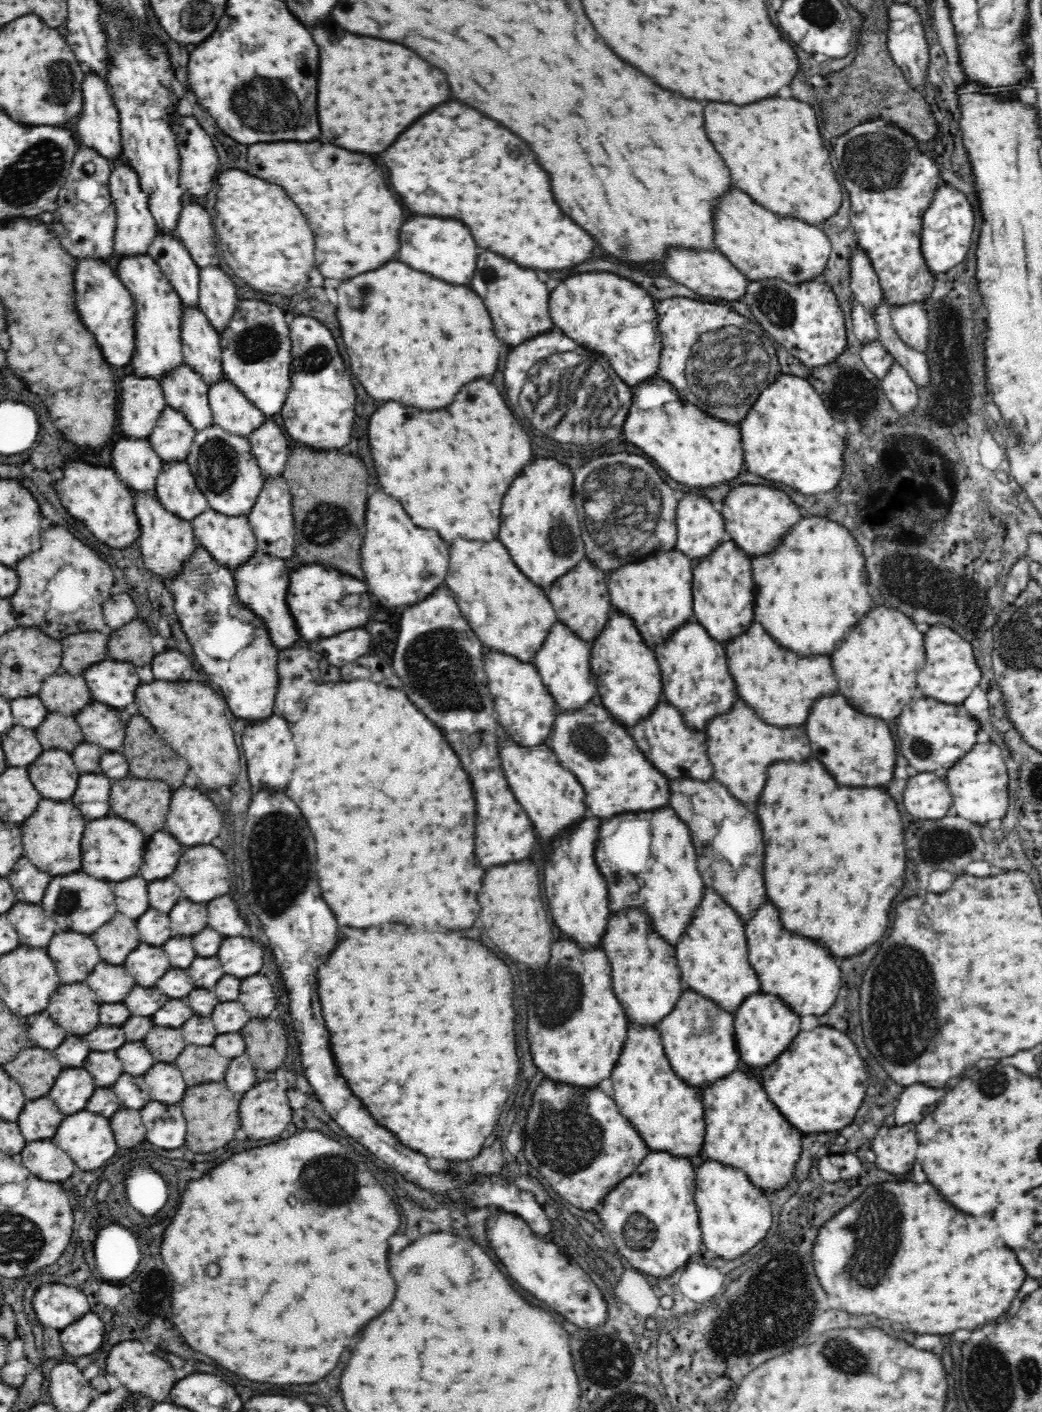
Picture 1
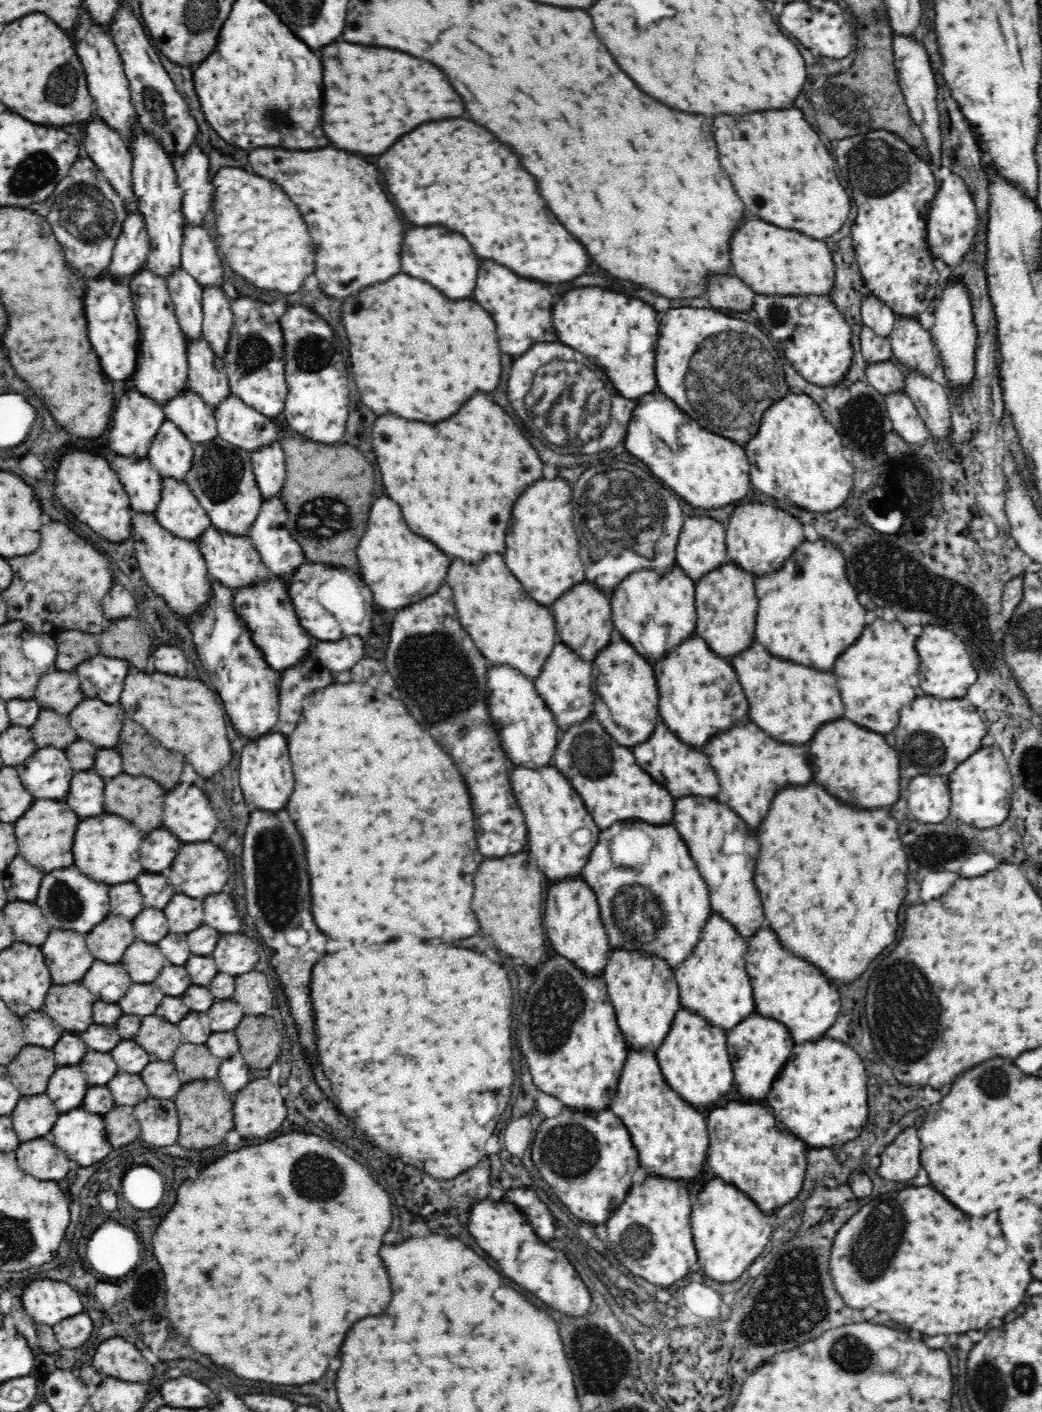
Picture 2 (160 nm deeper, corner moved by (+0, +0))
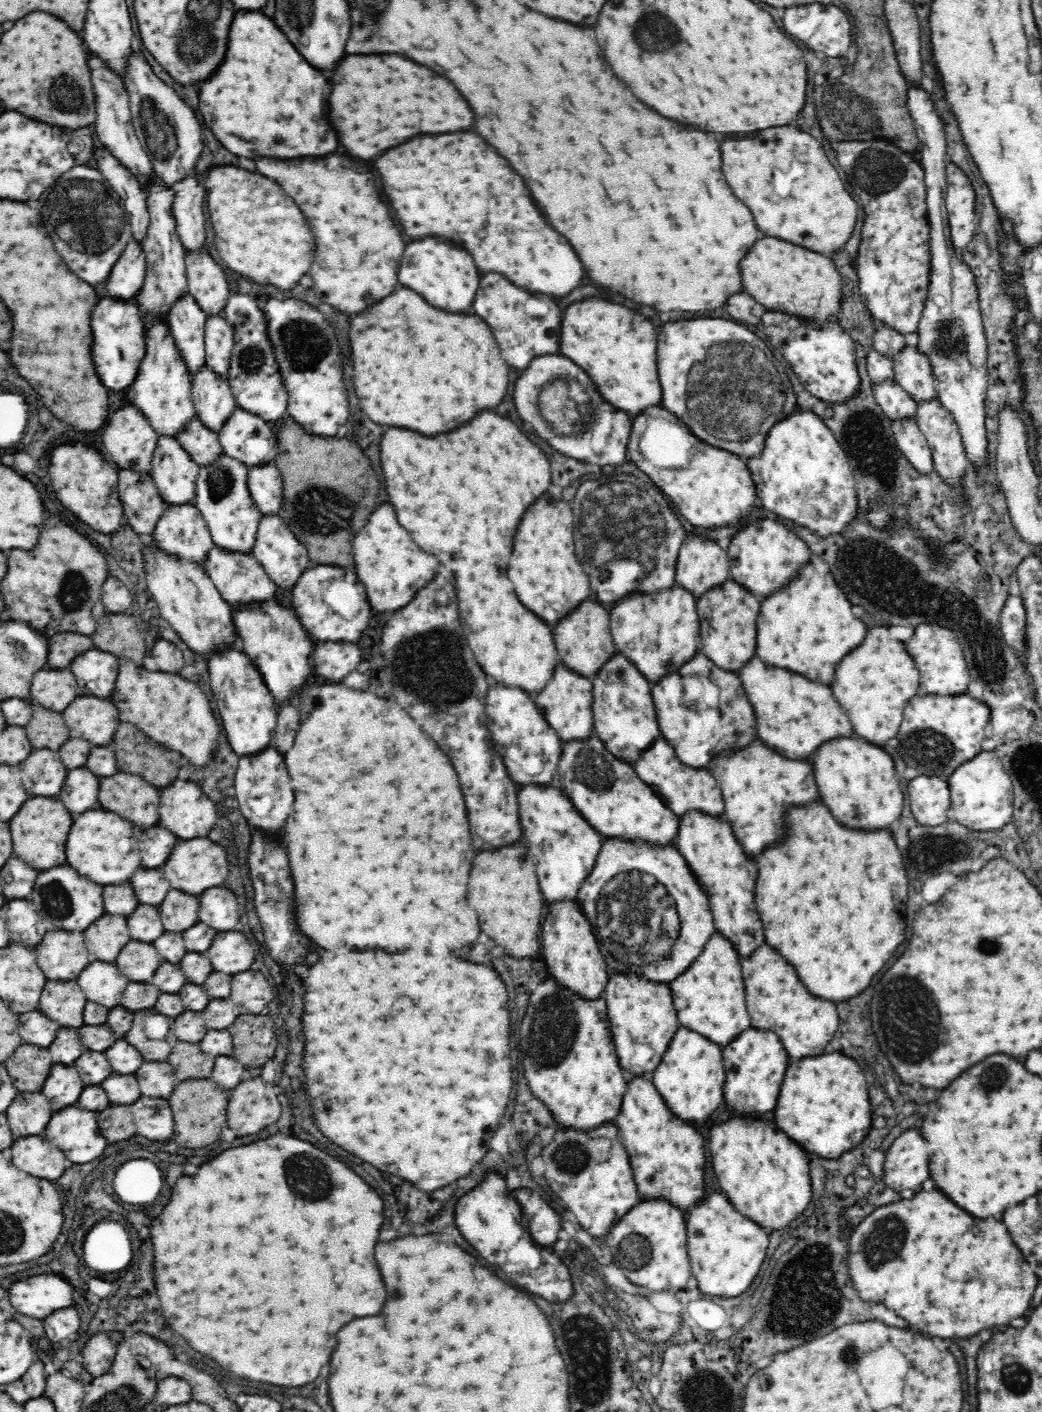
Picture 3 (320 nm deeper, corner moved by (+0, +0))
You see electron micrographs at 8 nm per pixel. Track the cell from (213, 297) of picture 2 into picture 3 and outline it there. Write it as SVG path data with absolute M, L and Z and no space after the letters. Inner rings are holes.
M224 314L207 316L204 339L206 367L227 380L234 348L234 329L227 324Z

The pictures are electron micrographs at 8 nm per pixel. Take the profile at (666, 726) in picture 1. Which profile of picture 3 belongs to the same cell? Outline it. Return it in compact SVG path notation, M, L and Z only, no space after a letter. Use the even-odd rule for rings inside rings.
M656 739L652 746L640 755L633 767L640 780L652 787L654 793L680 819L692 811L704 812L710 816L724 816L724 797L714 775L707 768L694 769L682 764L666 739Z

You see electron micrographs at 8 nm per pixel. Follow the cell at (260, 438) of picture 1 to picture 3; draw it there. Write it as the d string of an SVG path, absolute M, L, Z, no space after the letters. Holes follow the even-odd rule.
M272 463L250 467L246 485L256 507L266 516L280 515L283 482L278 467Z

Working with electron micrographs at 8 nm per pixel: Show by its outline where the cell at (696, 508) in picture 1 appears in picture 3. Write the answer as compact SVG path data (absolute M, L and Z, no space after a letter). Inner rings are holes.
M703 535L688 536L680 547L675 570L675 584L688 591L698 600L714 587L724 584L729 579L730 559L715 541Z

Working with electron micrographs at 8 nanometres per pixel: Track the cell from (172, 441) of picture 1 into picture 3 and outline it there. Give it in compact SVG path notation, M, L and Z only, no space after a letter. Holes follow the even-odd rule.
M162 435L158 437L149 475L167 505L193 504L198 473L199 466L192 461L176 437Z

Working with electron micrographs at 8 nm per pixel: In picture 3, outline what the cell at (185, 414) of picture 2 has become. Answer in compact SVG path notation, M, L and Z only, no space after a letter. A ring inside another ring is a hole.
M195 416L194 420L175 437L199 467L207 467L215 463L223 454L219 436L202 425Z

